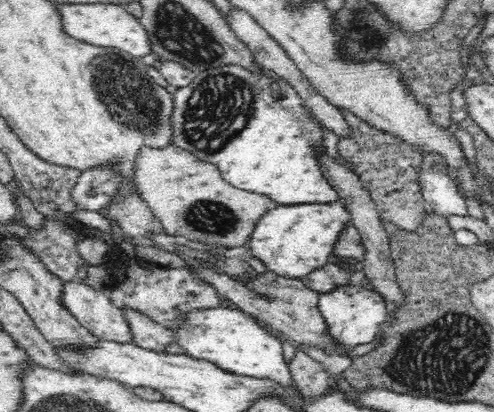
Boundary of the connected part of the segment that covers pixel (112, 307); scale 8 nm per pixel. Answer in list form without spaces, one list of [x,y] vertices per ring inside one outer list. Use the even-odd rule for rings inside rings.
[[[77,280],[62,283],[60,305],[66,309],[93,337],[117,342],[133,342],[123,312],[111,301],[111,297],[98,289]]]

